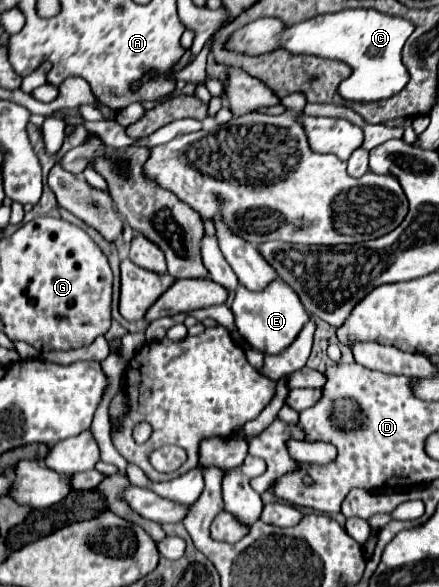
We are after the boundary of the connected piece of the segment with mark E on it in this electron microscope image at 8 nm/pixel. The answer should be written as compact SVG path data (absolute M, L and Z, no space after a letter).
M273 280L265 290L253 292L253 296L245 296L247 288L237 288L235 300L231 304L231 310L235 314L235 324L239 328L239 334L259 352L267 354L279 354L283 352L301 332L301 328L309 322L309 314L303 308L299 296L295 290L291 290L289 284L283 284L283 280Z

